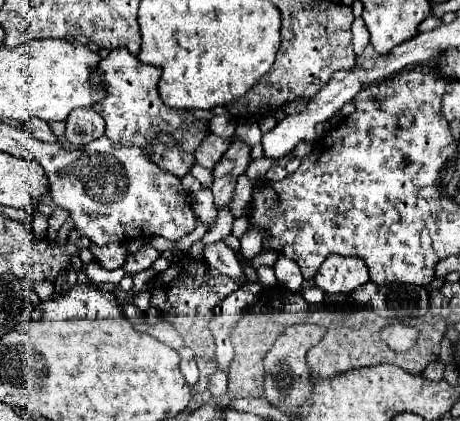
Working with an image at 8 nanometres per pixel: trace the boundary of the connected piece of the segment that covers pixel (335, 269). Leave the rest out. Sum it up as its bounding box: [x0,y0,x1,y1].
[314,255,368,293]

